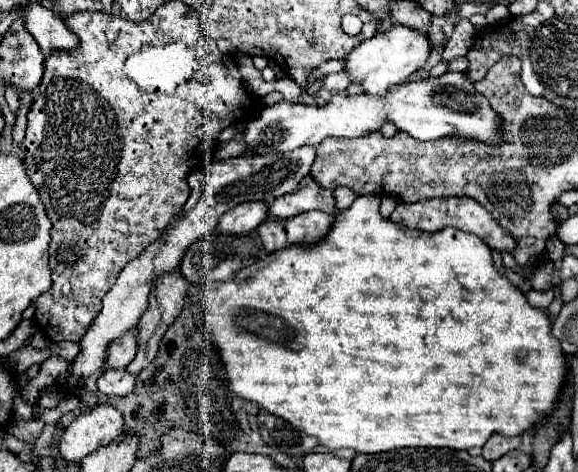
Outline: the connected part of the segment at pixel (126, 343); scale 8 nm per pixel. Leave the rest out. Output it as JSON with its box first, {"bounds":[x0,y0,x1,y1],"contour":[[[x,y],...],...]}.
{"bounds":[106,326,138,368],"contour":[[[134,326],[112,342],[112,346],[108,348],[108,356],[106,356],[106,362],[110,368],[126,368],[128,362],[134,360],[138,352],[136,336],[138,336],[138,328]]]}

